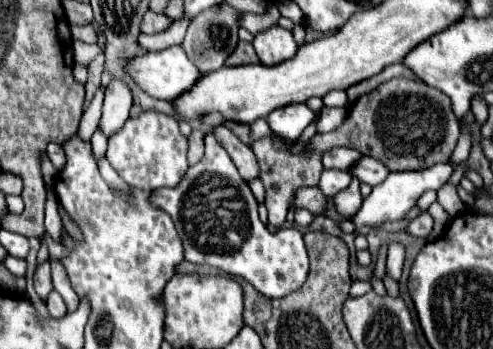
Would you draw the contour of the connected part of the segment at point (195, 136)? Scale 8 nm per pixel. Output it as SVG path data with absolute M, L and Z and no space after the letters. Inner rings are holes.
M193 130L188 137L188 164L194 166L204 156L204 134L202 131Z

